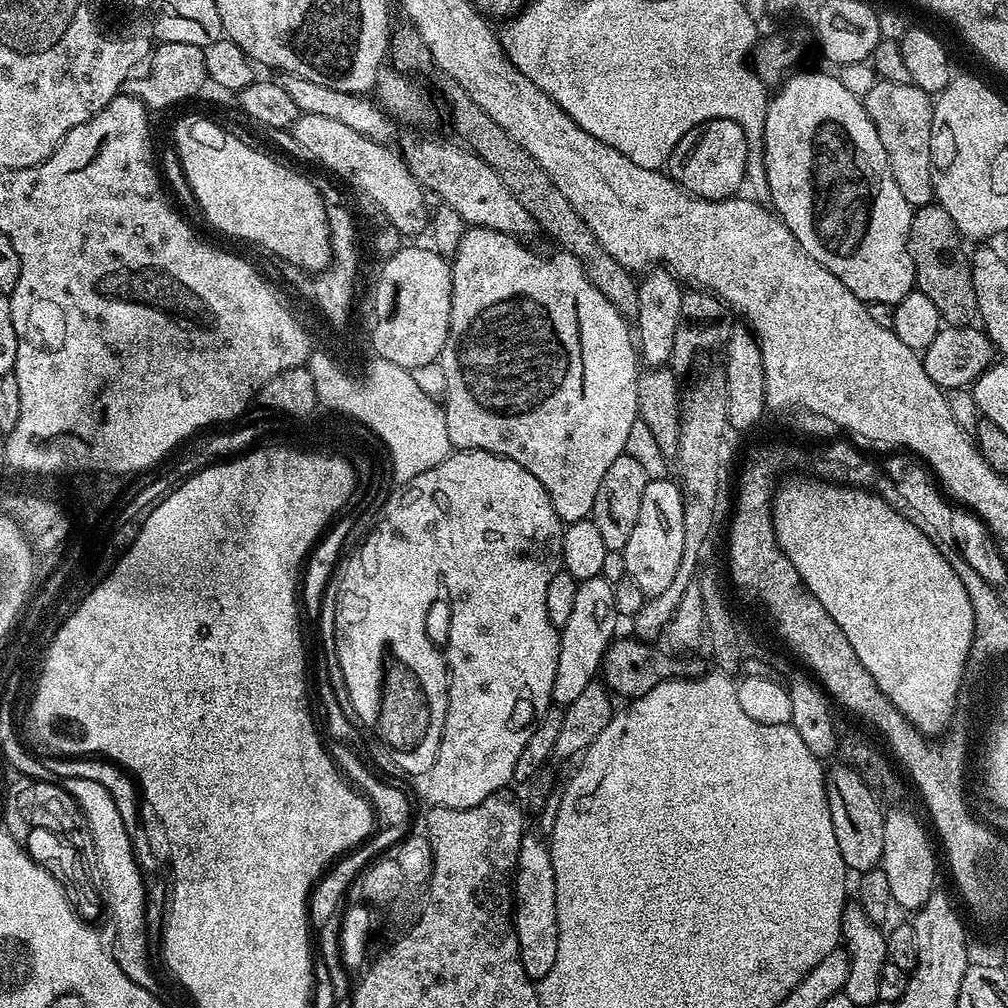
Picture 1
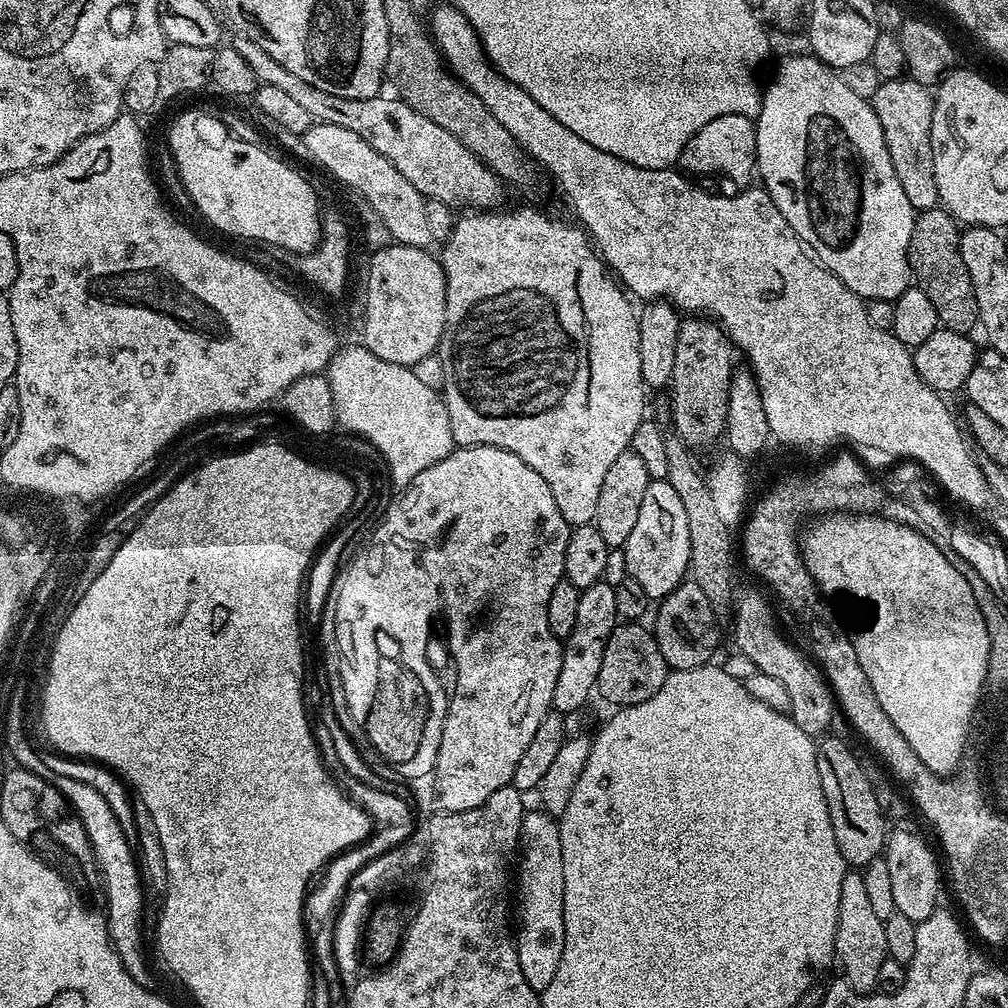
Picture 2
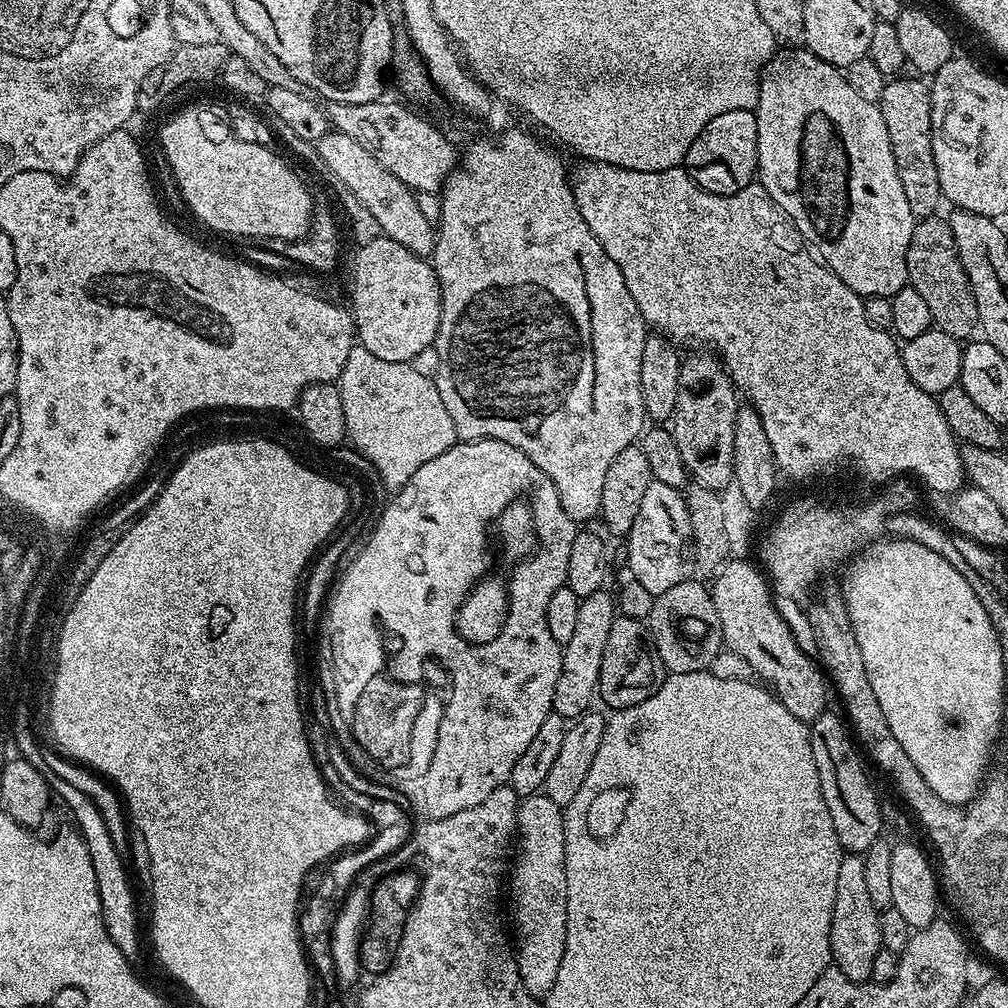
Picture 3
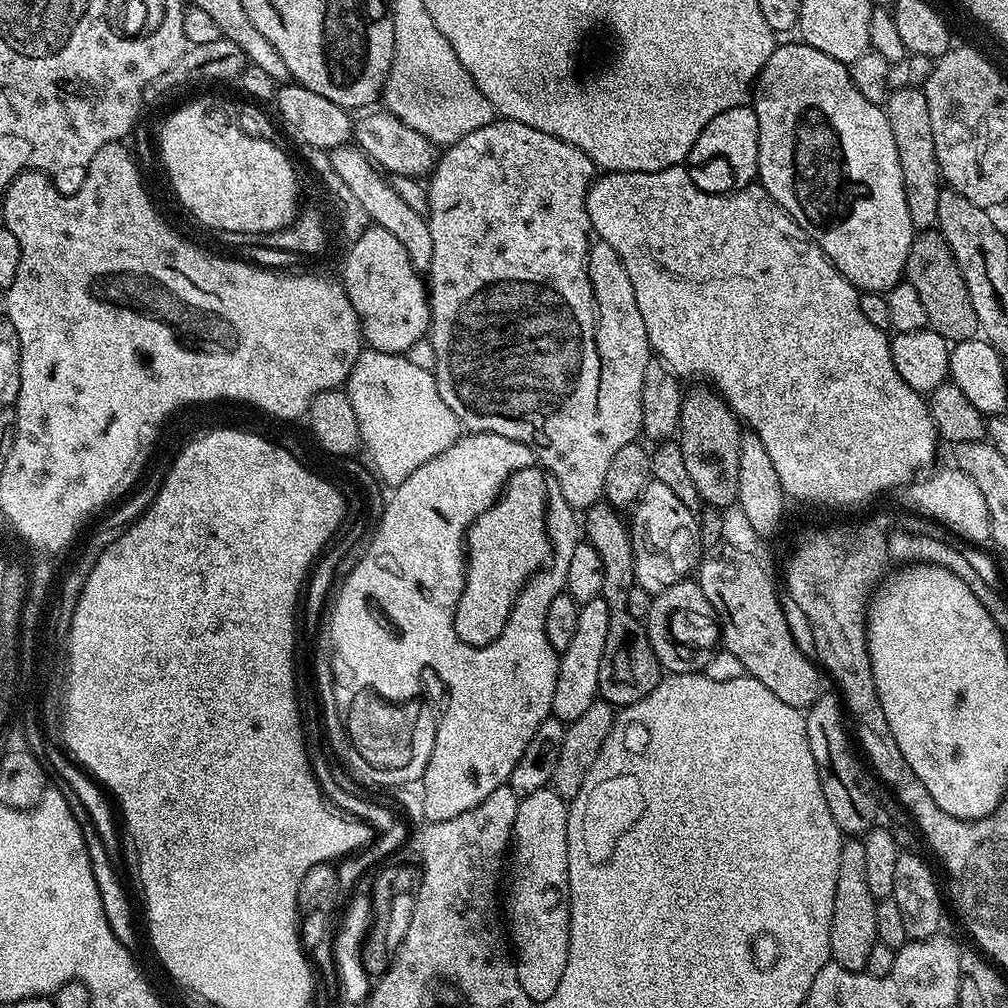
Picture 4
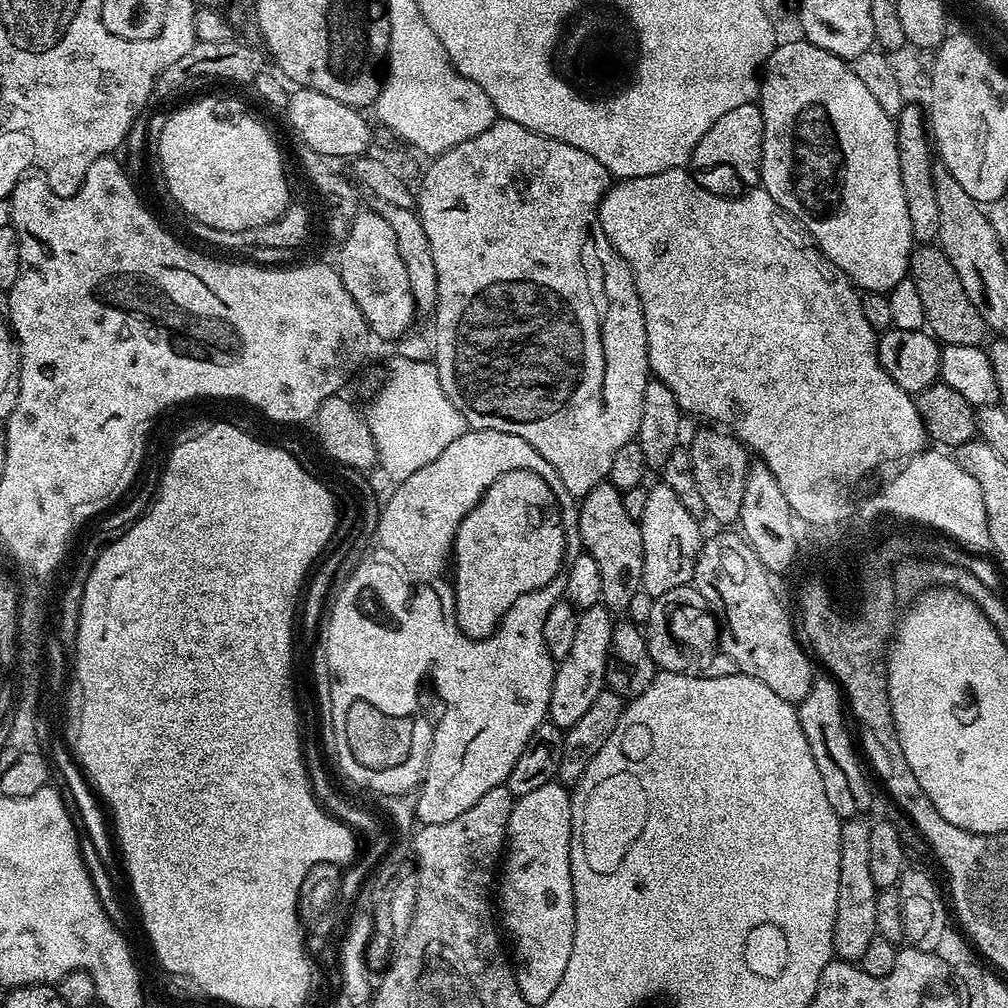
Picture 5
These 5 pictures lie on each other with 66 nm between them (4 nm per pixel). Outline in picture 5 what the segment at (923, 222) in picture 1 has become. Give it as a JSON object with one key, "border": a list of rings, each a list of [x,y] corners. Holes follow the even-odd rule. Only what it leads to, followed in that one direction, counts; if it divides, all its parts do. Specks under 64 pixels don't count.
{"border":[[[935,243],[925,244],[913,251],[910,279],[914,282],[914,286],[918,286],[918,294],[922,294],[927,331],[935,336],[941,345],[974,346],[985,343],[986,325],[982,314],[978,314],[970,298],[966,298],[966,290],[962,290],[962,282],[958,274],[954,274],[950,258],[946,258],[946,254]]]}

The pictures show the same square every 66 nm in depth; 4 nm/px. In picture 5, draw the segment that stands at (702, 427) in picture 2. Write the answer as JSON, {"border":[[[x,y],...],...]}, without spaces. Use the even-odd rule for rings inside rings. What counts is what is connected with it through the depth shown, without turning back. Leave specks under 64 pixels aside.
{"border":[[[718,428],[713,429],[700,431],[689,442],[688,449],[694,478],[706,503],[708,516],[722,523],[722,526],[730,526],[739,521],[743,493],[746,491],[746,474],[752,462],[748,449],[735,436]]]}

